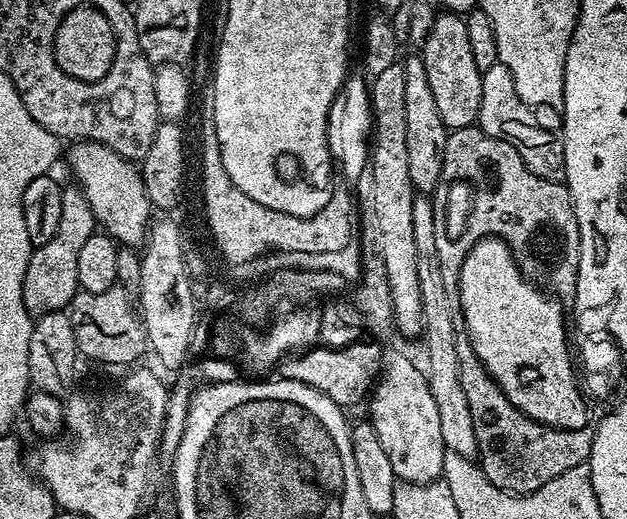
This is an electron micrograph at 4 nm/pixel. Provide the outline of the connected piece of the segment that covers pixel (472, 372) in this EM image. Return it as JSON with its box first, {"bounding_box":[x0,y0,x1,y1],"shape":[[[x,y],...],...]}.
{"bounding_box":[458,344,596,496],"shape":[[[458,344],[458,379],[462,382],[462,392],[466,394],[466,403],[470,403],[470,416],[474,418],[474,435],[478,439],[478,464],[480,470],[490,479],[496,489],[503,489],[515,496],[524,496],[545,486],[546,483],[572,467],[585,464],[593,450],[593,439],[596,430],[593,426],[576,429],[552,429],[530,419],[498,387],[490,374],[485,373],[484,365],[477,357],[472,356],[467,344]]]}

